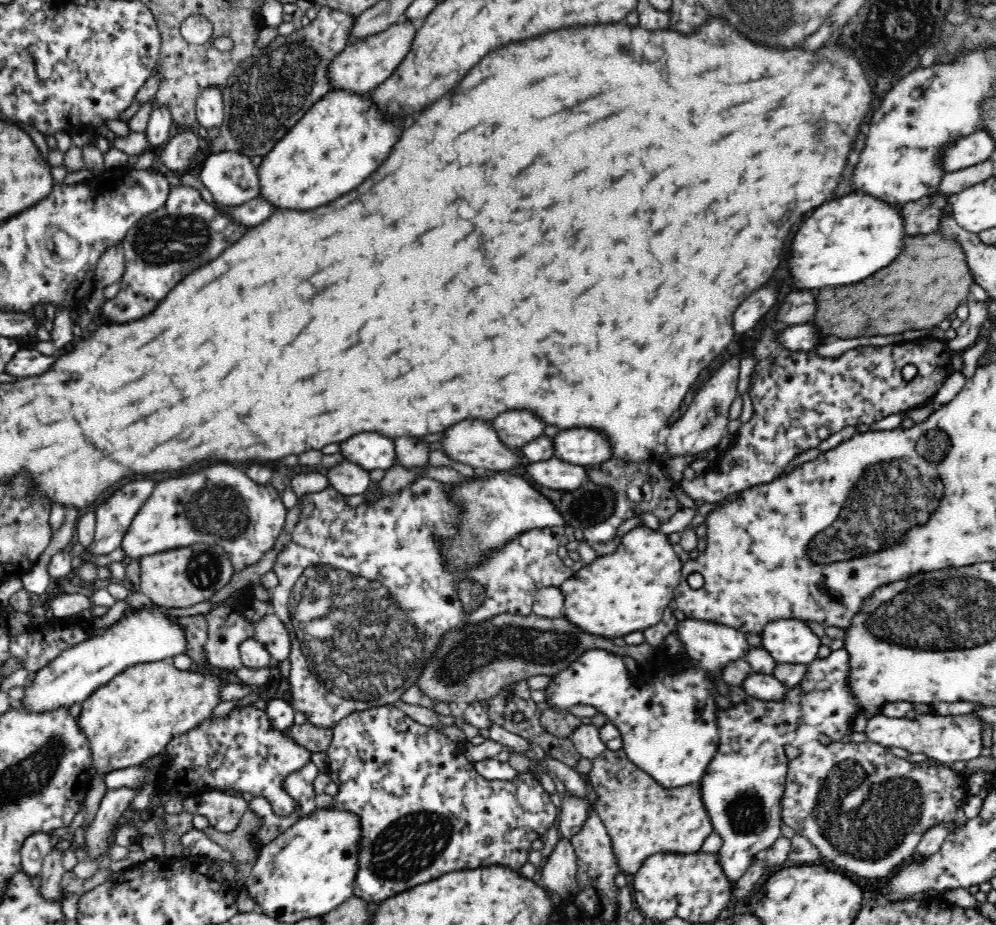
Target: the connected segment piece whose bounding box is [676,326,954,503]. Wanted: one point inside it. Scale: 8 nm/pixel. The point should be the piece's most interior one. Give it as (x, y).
(799, 398)

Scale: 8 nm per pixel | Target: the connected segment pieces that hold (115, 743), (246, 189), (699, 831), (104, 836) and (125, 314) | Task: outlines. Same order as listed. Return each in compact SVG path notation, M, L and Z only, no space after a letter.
M169 660L130 666L82 703L82 713L76 719L78 727L90 742L93 772L105 776L111 770L141 766L153 756L163 754L172 738L178 734L186 734L185 732L212 717L214 708L221 703L221 691L226 685L218 674L194 668L180 670Z
M236 151L211 153L203 163L198 179L220 206L238 207L260 196L257 169L249 156Z
M623 749L604 750L593 761L593 769L586 778L596 794L593 808L608 831L613 853L624 874L633 875L646 858L656 853L698 852L713 831L698 785L664 788L630 761Z
M130 787L107 789L96 817L86 828L84 845L87 848L87 857L85 859L98 858L108 852L113 844L113 830L118 827L118 820L136 798L136 794L138 789L130 789Z
M185 185L171 186L167 202L163 208L144 216L122 240L122 248L125 254L125 272L120 280L120 290L113 299L107 299L101 306L106 322L122 324L122 322L134 322L150 310L158 306L158 302L182 280L186 274L198 270L198 266L204 266L206 262L221 256L236 240L240 240L244 234L244 226L237 224L232 217L221 215L214 204L208 204L197 189Z

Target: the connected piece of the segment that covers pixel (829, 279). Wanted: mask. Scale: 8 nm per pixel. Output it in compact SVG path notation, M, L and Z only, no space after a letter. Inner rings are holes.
M852 194L826 202L812 212L792 238L788 266L798 288L822 288L860 282L886 268L900 252L906 238L901 208L868 194Z

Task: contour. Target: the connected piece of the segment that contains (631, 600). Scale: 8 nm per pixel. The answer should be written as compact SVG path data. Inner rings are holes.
M645 525L623 535L614 553L599 555L590 564L576 567L575 573L559 586L564 594L564 616L586 633L608 637L621 642L626 634L650 628L662 620L666 606L673 602L673 592L681 579L682 560L668 535Z

